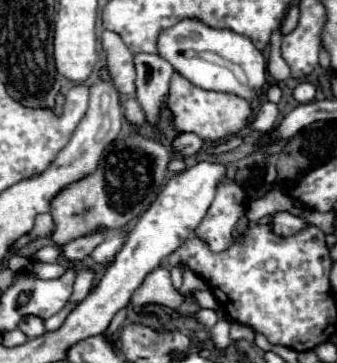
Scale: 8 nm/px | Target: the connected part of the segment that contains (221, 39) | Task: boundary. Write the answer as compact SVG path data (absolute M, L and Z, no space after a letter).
M183 18L175 26L161 30L157 54L197 88L235 94L245 100L253 100L267 78L265 58L247 36L225 28L211 28L197 18Z

